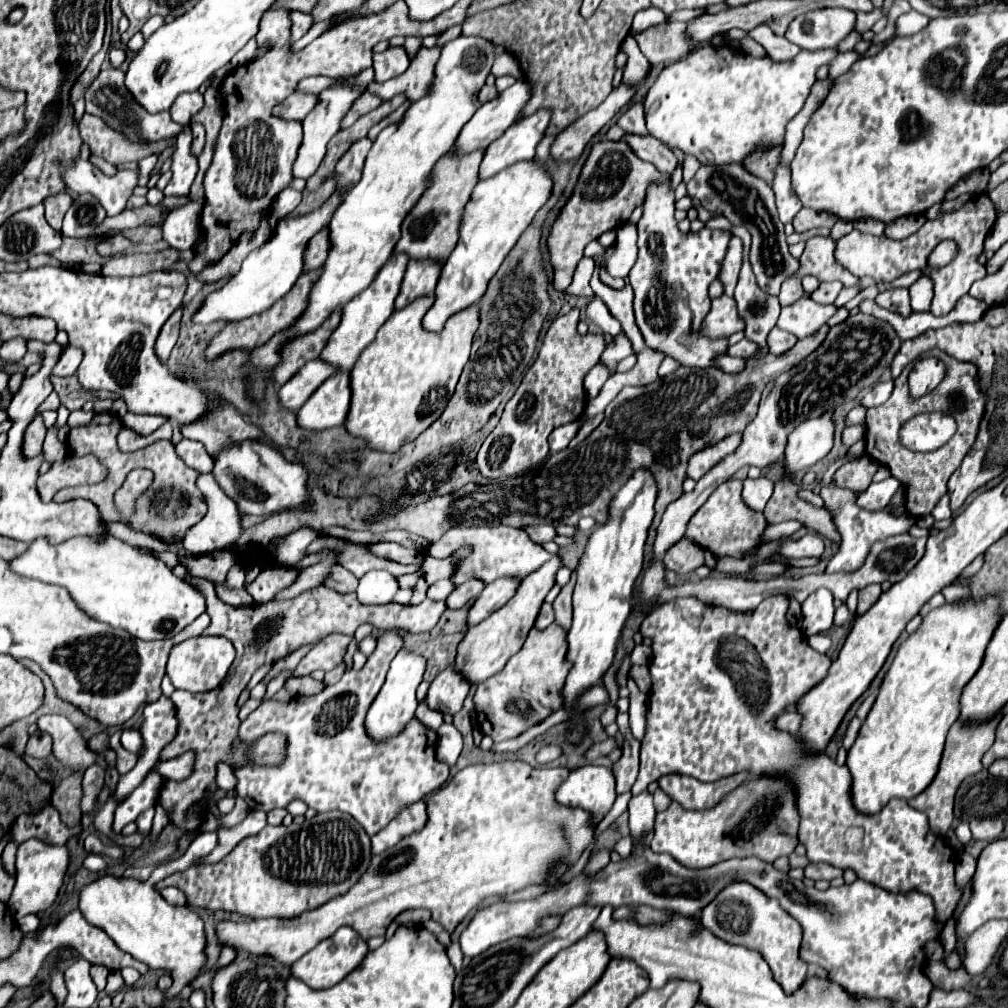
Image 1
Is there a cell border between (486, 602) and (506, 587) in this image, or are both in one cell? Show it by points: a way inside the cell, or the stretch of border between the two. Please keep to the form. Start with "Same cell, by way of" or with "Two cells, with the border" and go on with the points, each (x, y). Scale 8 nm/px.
Same cell, by way of (496, 597)

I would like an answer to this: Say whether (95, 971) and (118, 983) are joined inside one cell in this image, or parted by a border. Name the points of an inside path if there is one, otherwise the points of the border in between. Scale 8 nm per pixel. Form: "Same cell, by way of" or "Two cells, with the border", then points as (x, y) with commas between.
Two cells, with the border (105, 991), (109, 971)

